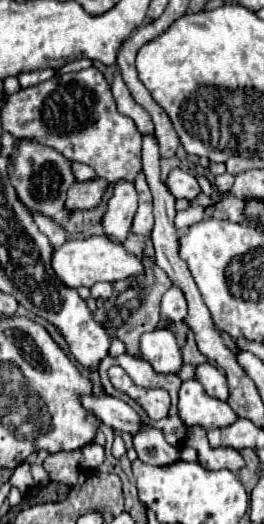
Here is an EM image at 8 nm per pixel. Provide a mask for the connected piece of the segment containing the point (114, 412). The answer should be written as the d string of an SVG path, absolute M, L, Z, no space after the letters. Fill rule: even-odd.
M82 397L82 405L90 411L96 413L96 417L110 425L116 431L124 431L124 433L140 433L140 429L144 427L142 417L122 399L118 397Z

